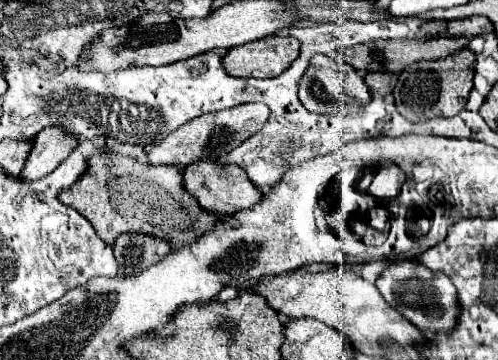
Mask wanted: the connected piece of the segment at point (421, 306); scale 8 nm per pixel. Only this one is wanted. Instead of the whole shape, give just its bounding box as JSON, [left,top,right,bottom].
[376,260,458,332]

